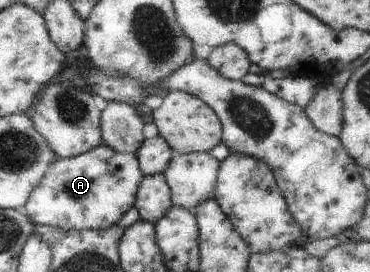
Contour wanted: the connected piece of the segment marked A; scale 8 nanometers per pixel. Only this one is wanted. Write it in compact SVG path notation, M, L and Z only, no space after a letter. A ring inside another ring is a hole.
M100 142L80 155L51 161L21 210L32 224L63 230L105 230L131 209L143 177L134 155L117 153Z

